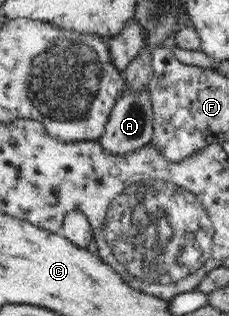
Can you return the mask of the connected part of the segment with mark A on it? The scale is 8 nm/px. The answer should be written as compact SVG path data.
M125 87L113 106L98 143L106 153L125 154L152 139L152 114L147 89L133 92Z

